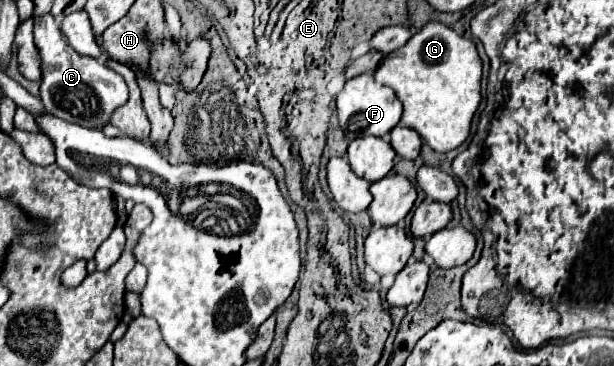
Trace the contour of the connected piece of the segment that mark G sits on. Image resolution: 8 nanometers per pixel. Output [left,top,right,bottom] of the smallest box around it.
[374,22,482,152]

